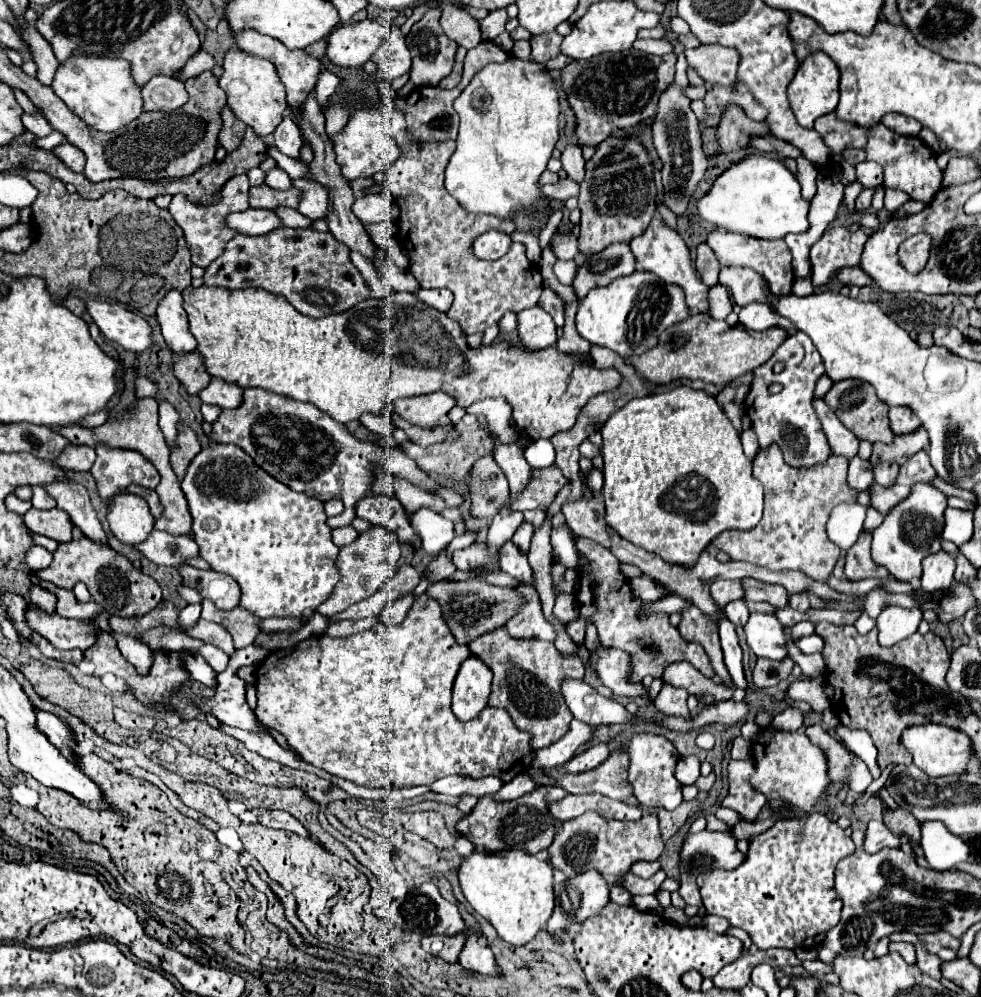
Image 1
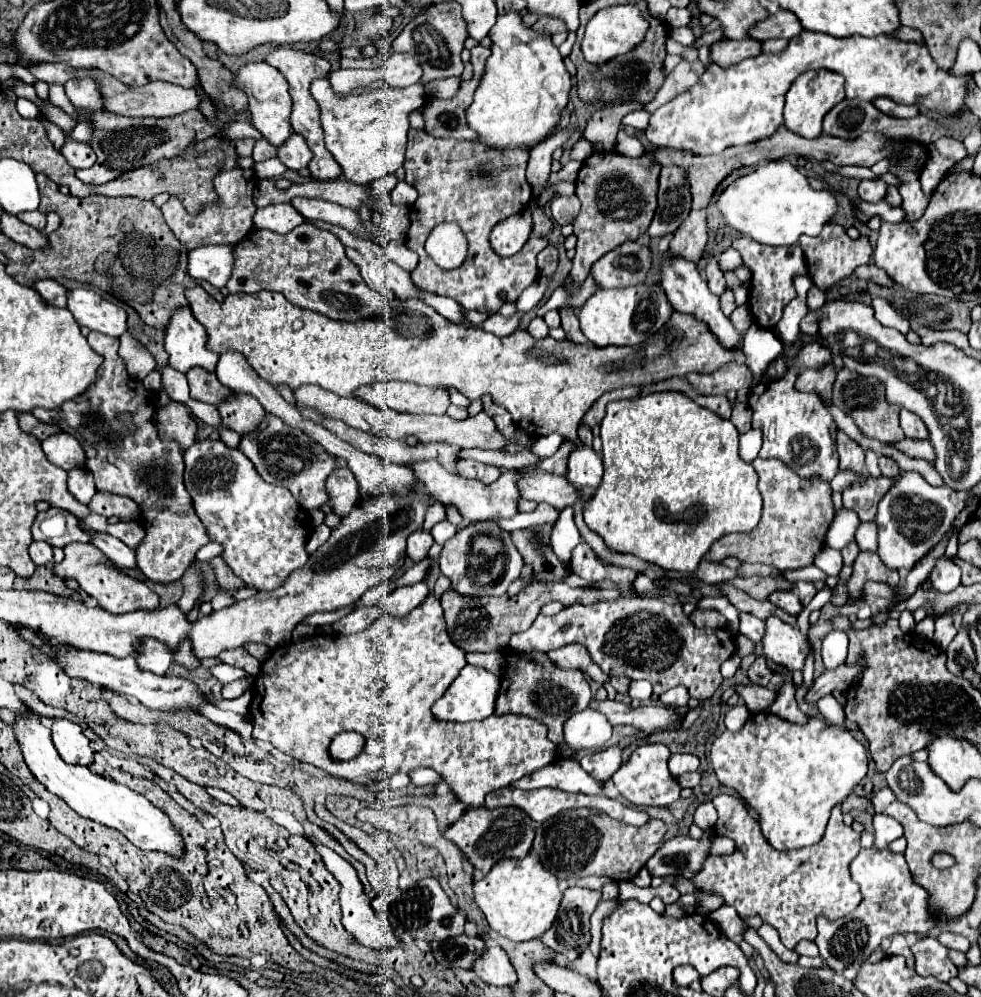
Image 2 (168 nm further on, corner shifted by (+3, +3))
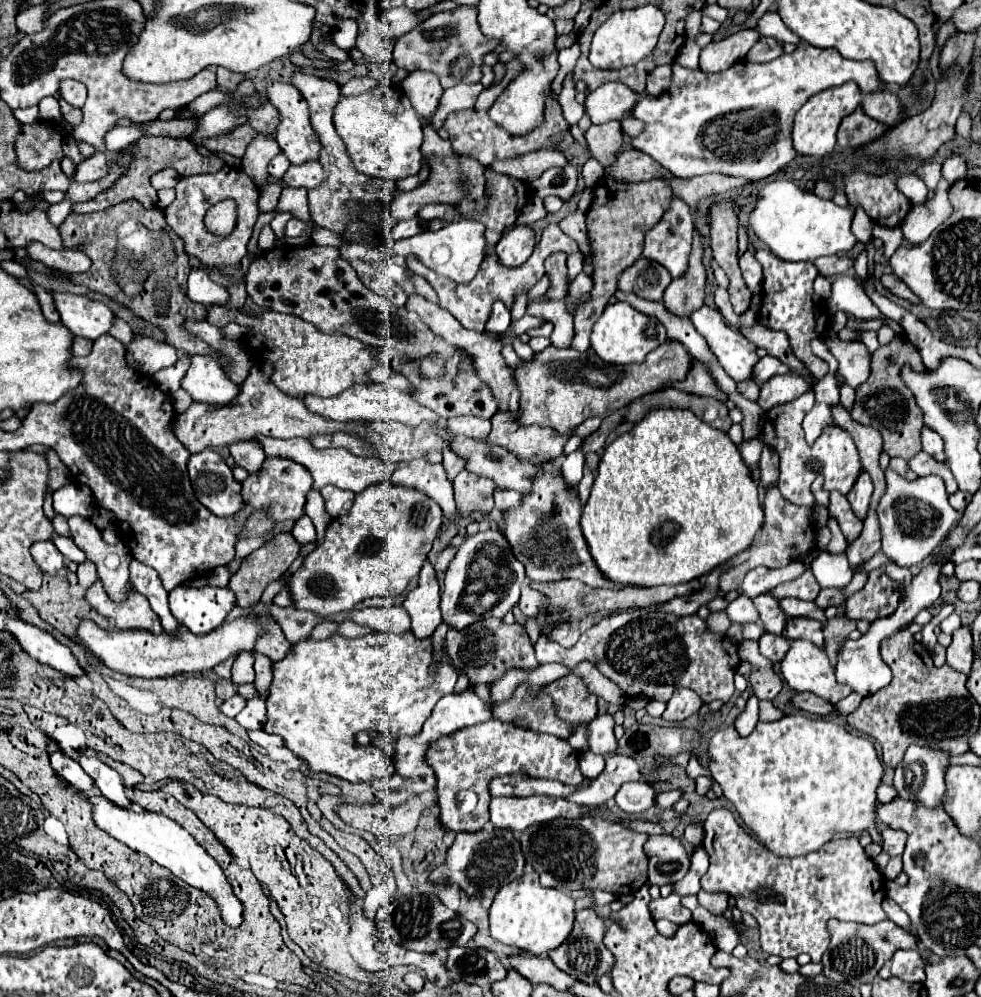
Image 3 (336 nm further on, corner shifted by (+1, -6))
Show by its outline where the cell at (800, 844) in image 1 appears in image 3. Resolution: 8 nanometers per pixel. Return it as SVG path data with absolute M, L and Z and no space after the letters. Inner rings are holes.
M727 808L713 810L703 828L703 848L711 856L711 866L701 878L701 888L705 892L729 892L735 898L735 906L759 922L760 945L769 955L797 958L801 952L807 952L811 962L821 962L829 946L825 930L829 918L863 924L887 918L881 908L885 898L883 876L875 870L871 858L865 856L857 836L833 838L821 850L799 858L775 858L735 822L735 816ZM831 870L833 894L821 894L821 878L831 878Z

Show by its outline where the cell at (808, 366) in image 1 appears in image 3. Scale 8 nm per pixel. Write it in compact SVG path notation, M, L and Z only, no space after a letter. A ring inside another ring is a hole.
M805 392L803 396L799 396L793 402L771 408L767 412L763 428L761 428L763 442L779 454L779 490L781 490L783 498L787 498L789 502L793 502L797 506L813 504L811 484L817 476L825 478L823 490L829 490L829 492L837 490L841 494L847 494L851 490L851 486L855 484L855 478L861 468L859 454L857 454L857 448L855 448L851 436L847 432L843 432L839 426L825 426L813 446L809 446L805 442L801 420L813 408L813 404L815 404L815 394Z

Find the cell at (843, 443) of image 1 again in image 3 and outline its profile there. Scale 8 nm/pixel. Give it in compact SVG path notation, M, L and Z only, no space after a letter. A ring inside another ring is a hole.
M859 470L859 476L857 476L851 492L847 494L847 500L851 502L851 506L859 514L859 518L865 518L871 492L873 492L873 484L871 484L871 478L869 478L867 470Z

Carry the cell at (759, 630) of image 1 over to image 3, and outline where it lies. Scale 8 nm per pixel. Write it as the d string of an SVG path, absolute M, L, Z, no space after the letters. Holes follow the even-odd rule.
M803 640L787 642L789 650L781 660L781 674L793 690L813 692L831 702L837 702L851 692L851 688L835 682L835 672L823 648Z

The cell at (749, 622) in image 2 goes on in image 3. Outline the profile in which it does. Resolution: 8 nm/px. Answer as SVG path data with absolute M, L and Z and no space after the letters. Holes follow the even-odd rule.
M765 632L761 638L759 638L759 652L769 658L771 662L781 662L783 654L787 652L787 640L783 636L775 636L775 634L769 634Z

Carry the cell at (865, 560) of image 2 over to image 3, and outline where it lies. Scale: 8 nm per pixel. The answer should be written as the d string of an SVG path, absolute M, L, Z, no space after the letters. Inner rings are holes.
M883 568L871 570L865 586L847 598L845 614L849 620L877 620L895 612L903 586L889 578Z

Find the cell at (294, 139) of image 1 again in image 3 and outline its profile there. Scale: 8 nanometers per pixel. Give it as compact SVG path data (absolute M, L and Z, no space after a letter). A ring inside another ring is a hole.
M303 162L303 164L291 164L289 170L283 176L287 186L303 186L303 188L315 188L319 182L323 182L323 168L319 162Z

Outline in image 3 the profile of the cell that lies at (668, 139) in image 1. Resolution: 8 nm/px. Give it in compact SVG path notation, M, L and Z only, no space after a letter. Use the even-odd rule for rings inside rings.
M673 196L659 224L647 232L643 256L663 264L673 278L687 270L687 254L691 250L693 216L689 206Z

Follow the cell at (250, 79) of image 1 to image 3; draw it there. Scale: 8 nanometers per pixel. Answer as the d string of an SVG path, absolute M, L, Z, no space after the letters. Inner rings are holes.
M267 82L267 102L273 104L279 112L279 124L275 128L275 140L281 148L281 152L287 156L287 160L291 164L301 164L301 162L309 162L309 160L317 160L317 154L321 150L319 140L315 138L315 132L311 130L309 124L309 110L307 110L307 102L303 102L303 96L299 94L299 90L293 84L285 84L285 82Z

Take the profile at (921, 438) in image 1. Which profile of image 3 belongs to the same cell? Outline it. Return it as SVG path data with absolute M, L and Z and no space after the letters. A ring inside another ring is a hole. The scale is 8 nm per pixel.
M919 452L915 454L911 460L909 460L909 468L917 474L917 476L929 476L929 474L935 474L935 476L941 476L943 482L945 482L945 488L947 492L957 492L957 482L953 478L953 474L949 472L947 464L945 462L937 462L935 458L931 458L929 454L925 452Z

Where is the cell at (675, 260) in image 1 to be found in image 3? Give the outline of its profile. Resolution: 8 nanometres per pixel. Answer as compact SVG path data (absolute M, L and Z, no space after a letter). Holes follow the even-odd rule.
M703 304L699 310L689 314L695 330L707 340L711 352L717 356L723 370L735 380L751 378L753 364L759 360L757 346L749 342L739 330L733 330L717 308Z

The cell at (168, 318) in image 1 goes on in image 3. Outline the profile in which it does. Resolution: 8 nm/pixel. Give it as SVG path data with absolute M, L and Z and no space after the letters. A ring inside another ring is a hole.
M203 354L187 358L189 368L181 380L181 388L187 390L195 402L229 404L239 394L239 386L229 382L215 358Z

